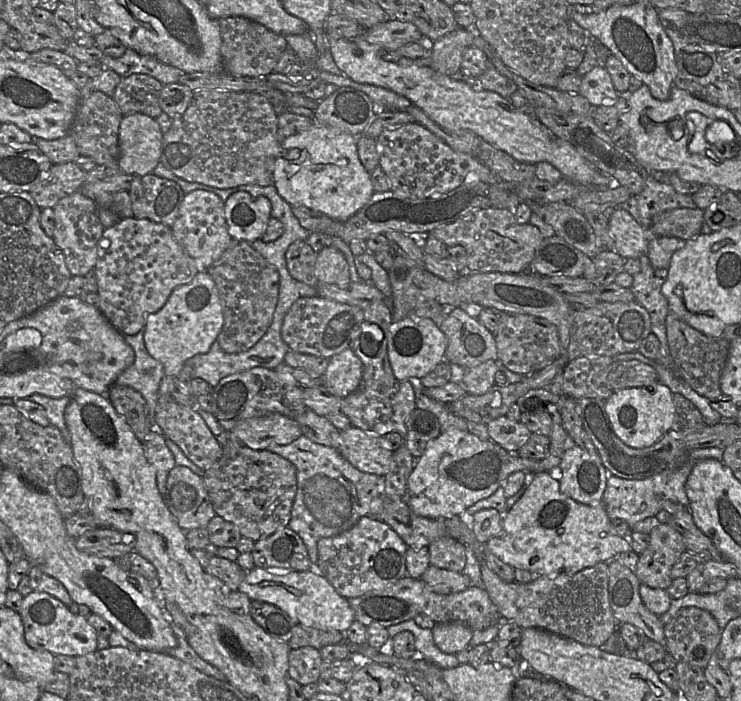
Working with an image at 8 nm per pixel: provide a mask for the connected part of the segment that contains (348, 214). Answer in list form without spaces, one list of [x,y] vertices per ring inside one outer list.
[[[314,124],[307,130],[298,132],[286,138],[281,146],[283,149],[298,148],[300,158],[289,160],[279,157],[274,163],[274,184],[279,195],[291,206],[305,206],[321,212],[334,220],[346,221],[354,216],[375,193],[370,173],[362,165],[358,150],[358,138],[338,128]]]

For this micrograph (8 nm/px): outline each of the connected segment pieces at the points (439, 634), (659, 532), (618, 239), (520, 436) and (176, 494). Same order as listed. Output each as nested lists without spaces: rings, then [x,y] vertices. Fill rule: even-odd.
[[[459,622],[435,624],[432,628],[433,640],[444,653],[457,654],[471,641],[473,630]]]
[[[668,523],[658,524],[649,534],[646,549],[639,554],[635,574],[642,584],[667,589],[671,570],[686,550],[682,534]]]
[[[614,208],[610,211],[609,233],[614,241],[614,251],[624,259],[638,259],[646,254],[650,231],[625,210]]]
[[[500,416],[486,424],[490,440],[511,454],[529,440],[531,432],[520,422]]]
[[[176,465],[168,474],[163,499],[184,531],[206,528],[216,515],[203,477]]]

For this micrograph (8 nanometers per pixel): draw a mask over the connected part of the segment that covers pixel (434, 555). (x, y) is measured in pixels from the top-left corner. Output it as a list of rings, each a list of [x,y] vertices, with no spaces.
[[[450,536],[441,537],[428,546],[430,565],[462,572],[466,563],[465,546]]]

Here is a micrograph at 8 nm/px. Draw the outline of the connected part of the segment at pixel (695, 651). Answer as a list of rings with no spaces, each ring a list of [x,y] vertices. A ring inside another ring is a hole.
[[[684,607],[664,625],[664,635],[667,654],[675,662],[688,663],[704,670],[719,645],[722,629],[708,611],[697,607]]]

